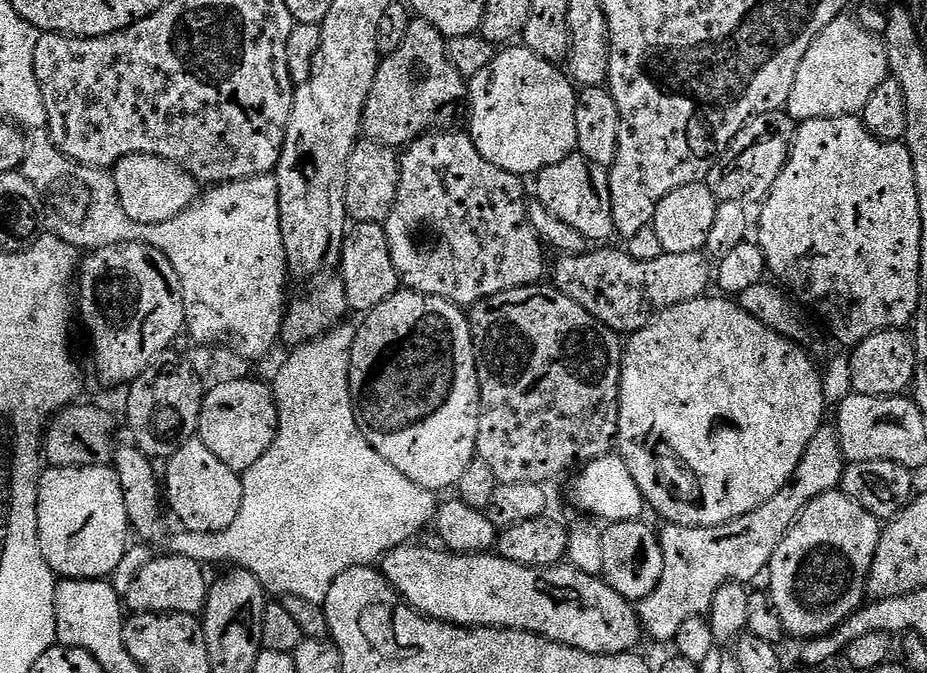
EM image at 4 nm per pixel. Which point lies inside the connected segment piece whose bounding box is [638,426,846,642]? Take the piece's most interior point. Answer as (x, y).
(697, 561)

